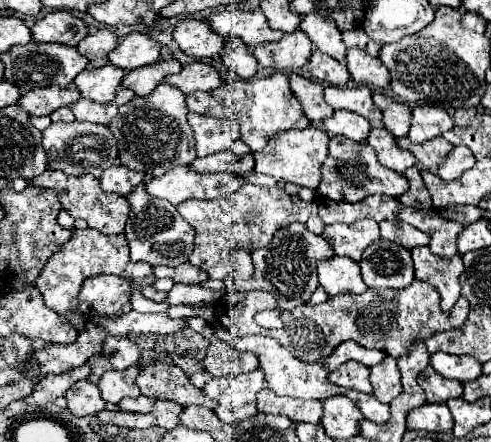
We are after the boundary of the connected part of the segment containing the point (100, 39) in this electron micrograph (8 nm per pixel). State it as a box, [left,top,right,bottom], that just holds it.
[76,29,118,67]

